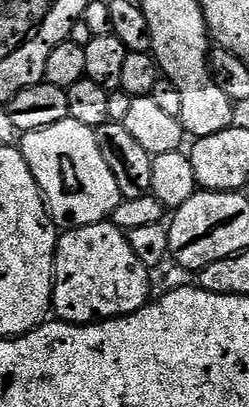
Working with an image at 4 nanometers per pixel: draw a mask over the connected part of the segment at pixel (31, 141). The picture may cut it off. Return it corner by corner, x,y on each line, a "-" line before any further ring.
68,118
41,130
22,133
17,147
43,191
56,229
70,230
110,221
123,195
97,146
95,129

